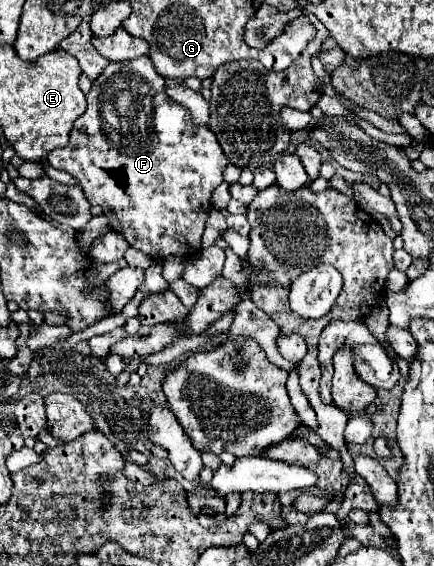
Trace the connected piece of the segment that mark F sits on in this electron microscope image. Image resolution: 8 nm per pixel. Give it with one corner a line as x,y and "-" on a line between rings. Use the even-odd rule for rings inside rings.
147,56
103,70
87,94
85,114
73,124
69,144
53,150
47,162
71,174
85,198
103,208
111,228
123,234
131,248
141,250
153,260
165,260
167,256
191,258
199,254
201,234
211,210
211,194
223,182
223,170
229,164
215,134
207,126
193,126
189,110
167,98
165,80

